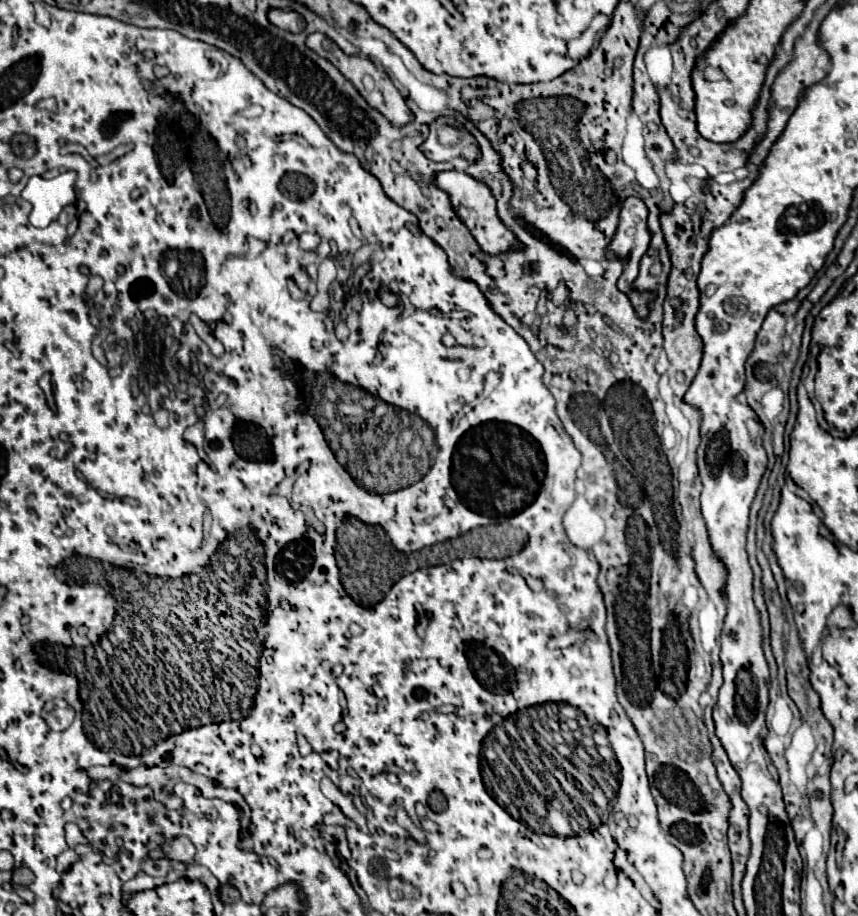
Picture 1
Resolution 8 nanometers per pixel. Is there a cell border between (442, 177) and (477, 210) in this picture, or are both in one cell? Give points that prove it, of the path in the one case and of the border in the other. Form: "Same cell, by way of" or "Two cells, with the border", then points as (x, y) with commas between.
Same cell, by way of (473, 196)

